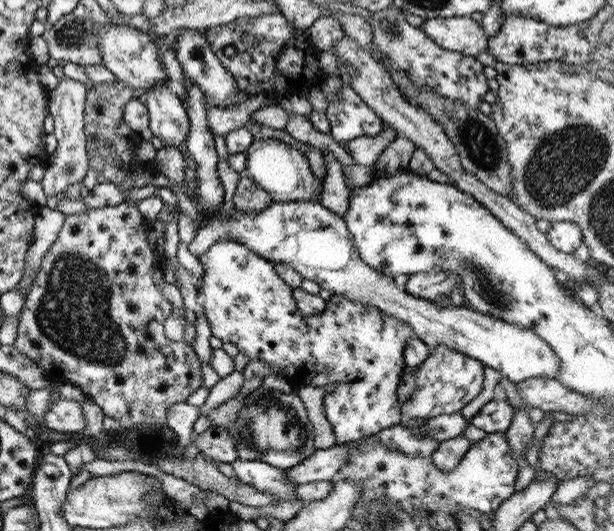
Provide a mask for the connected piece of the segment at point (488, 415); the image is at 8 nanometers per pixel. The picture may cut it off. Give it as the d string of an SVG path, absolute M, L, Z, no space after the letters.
M504 400L486 402L470 419L470 424L484 432L504 432L513 415L512 407Z

